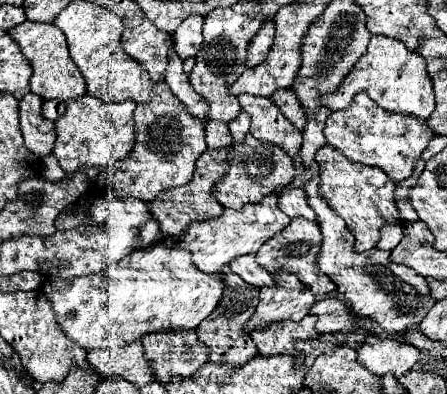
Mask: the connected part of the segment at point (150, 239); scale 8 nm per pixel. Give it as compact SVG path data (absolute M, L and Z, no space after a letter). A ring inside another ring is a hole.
M151 220L151 222L147 222L143 228L141 228L141 242L143 242L143 246L151 246L151 244L155 244L155 242L159 242L159 226L157 226L157 222L155 220Z

